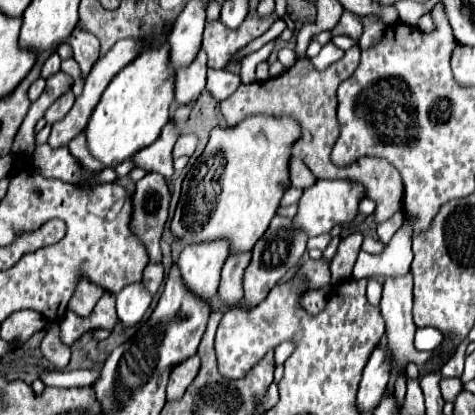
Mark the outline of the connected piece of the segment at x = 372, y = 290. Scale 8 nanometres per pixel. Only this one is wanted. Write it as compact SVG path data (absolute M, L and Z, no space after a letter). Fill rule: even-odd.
M369 279L366 288L366 296L372 305L379 305L381 300L383 285L377 279Z

